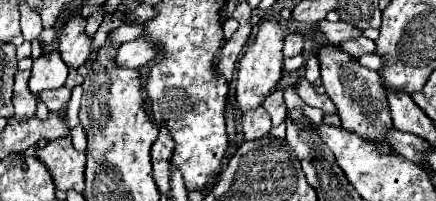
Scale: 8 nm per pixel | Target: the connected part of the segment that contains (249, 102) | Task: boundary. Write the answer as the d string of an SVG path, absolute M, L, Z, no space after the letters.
M266 20L260 24L260 30L254 38L254 42L248 46L244 56L238 64L236 74L236 108L246 114L248 110L254 110L264 102L264 98L276 90L280 78L282 78L282 46L284 46L284 32L278 22Z

